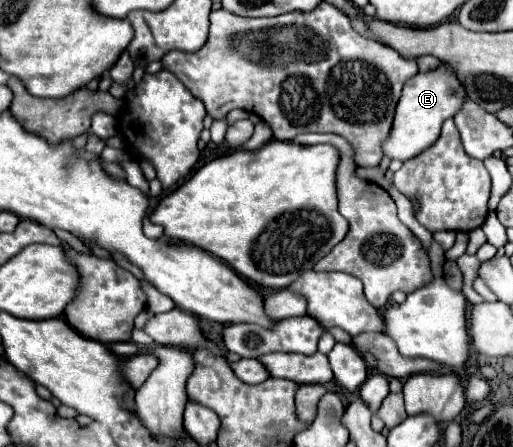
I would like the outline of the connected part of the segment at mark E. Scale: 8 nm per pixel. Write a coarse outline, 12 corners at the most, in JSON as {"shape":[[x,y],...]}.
{"shape":[[448,66],[404,84],[384,156],[406,162],[440,136],[464,88]]}

